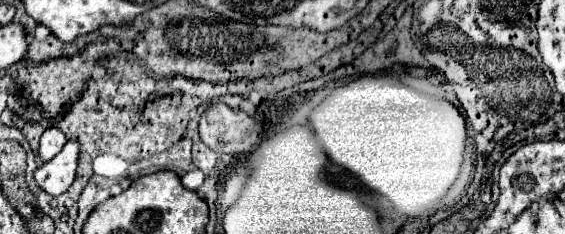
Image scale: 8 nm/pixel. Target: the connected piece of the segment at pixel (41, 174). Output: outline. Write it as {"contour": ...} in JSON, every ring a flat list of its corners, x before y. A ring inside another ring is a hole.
{"contour":[[68,141,54,159,42,163,36,169,36,173,34,173,36,183,50,195,64,193,76,177,78,155,80,155,80,143]]}

